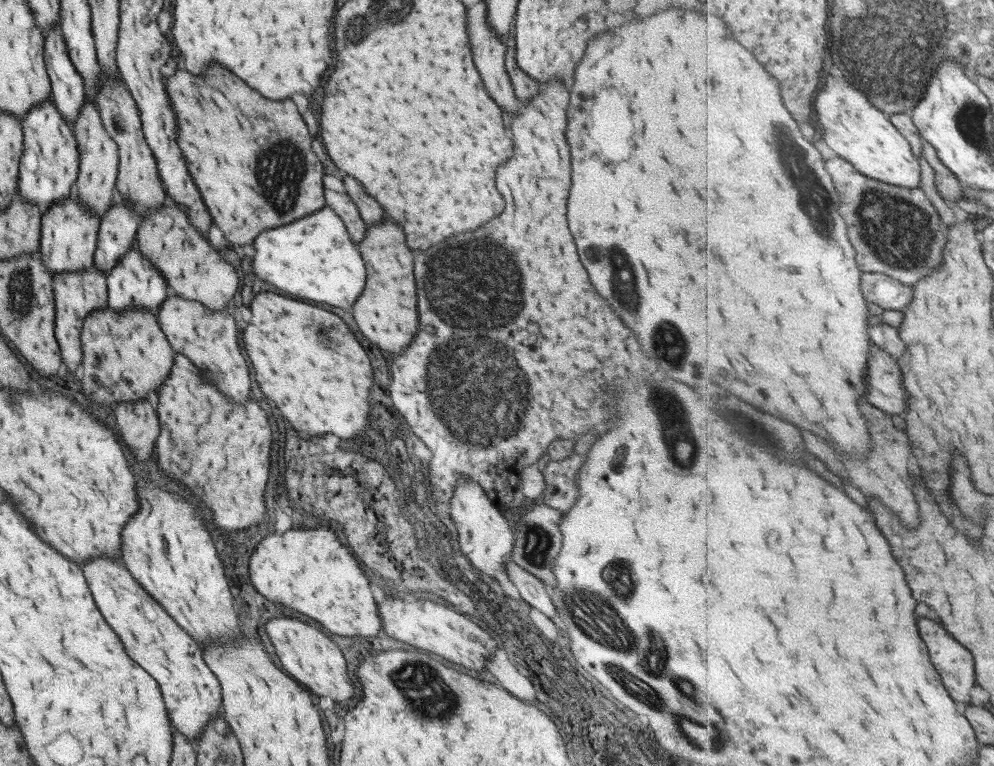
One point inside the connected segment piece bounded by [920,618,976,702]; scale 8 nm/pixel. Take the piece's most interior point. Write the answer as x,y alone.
957,664

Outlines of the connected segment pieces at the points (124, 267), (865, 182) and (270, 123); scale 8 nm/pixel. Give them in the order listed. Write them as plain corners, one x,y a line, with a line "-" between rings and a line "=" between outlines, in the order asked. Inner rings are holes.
137,243
123,256
123,259
107,273
107,306
115,312
129,308
156,310
167,299
170,288
162,273
139,251
=
840,155
832,160
828,159
828,168
835,178
841,196
840,211
844,218
848,218
850,242
855,242
859,251
860,268
864,273
884,273
903,284
915,286
944,264
950,227
944,224
942,214
930,202
928,194
922,188
909,189
870,178
=
210,64
202,76
194,76
186,70
177,68
174,75
165,78
165,87
170,104
176,116
176,124
178,124
178,130
176,130
176,143
182,151
182,156
188,167
190,176
196,185
196,188
200,190
202,194
202,200
206,205
208,212
211,214
214,224
224,232
224,236
228,238
230,244
238,244
238,246
244,246
244,244
252,244
256,234
260,234
262,230
266,228
276,228
276,226
282,226
282,224
288,224
288,222
294,222
302,216
308,216
317,210
320,210
325,206
324,188
323,188
323,167
320,164
320,160
316,158
314,150
312,150
312,144
310,144
310,134
308,134
308,128
302,120
302,116
298,114
296,106
290,102
290,100
268,100
268,98
262,98
260,94
256,94
250,86
246,86
240,78
236,78
236,74
232,74
228,68
220,66
220,64

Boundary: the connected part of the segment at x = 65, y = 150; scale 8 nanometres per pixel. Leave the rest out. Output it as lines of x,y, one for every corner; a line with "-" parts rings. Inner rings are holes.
50,97
28,112
21,125
24,150
19,164
17,190
26,202
33,202
46,210
53,202
62,202
75,192
74,184
79,175
78,144
72,124
63,119

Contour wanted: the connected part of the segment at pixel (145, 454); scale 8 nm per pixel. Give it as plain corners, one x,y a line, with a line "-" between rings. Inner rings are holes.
143,398
139,402
120,402
114,410
116,430
124,444
136,456
136,460
152,460
156,436
160,434
160,423
155,409
155,400

